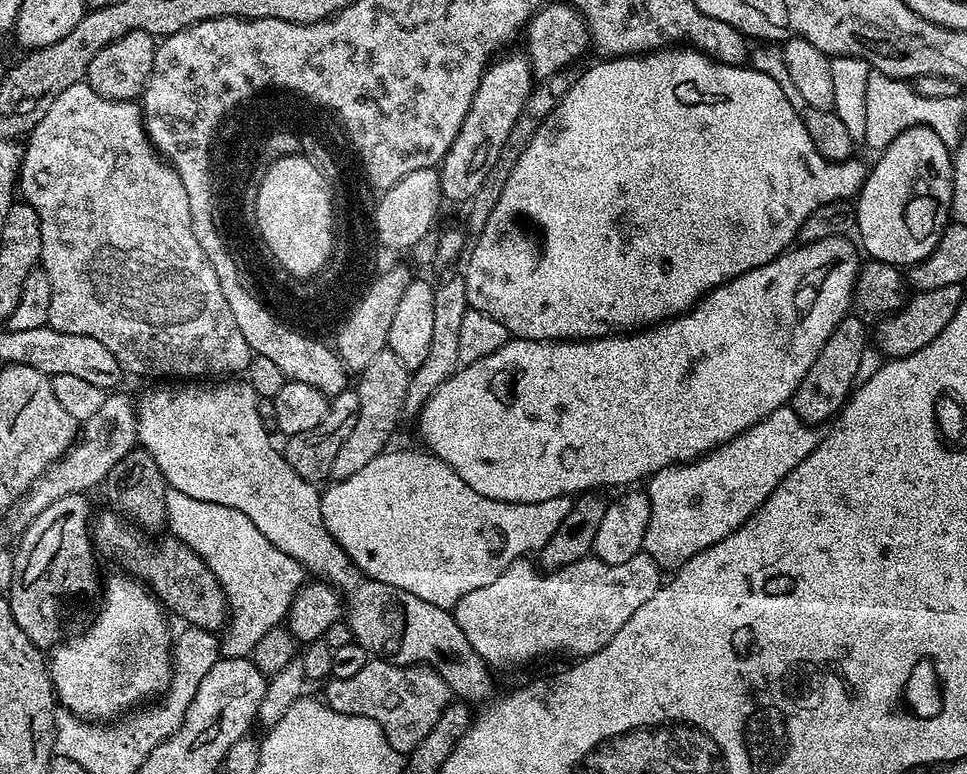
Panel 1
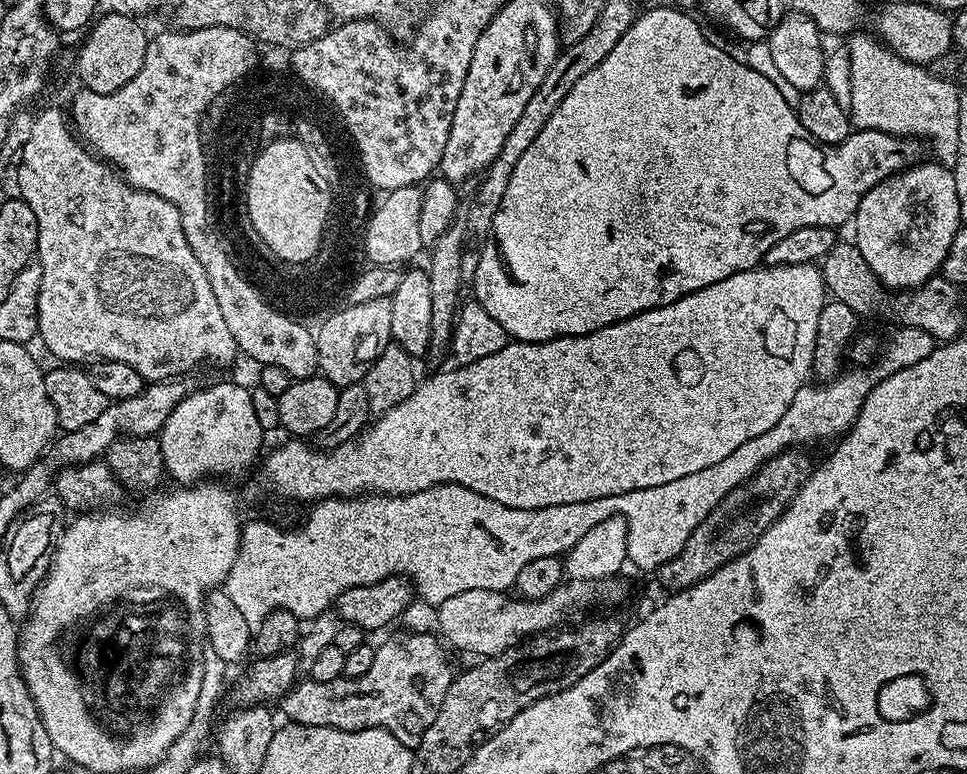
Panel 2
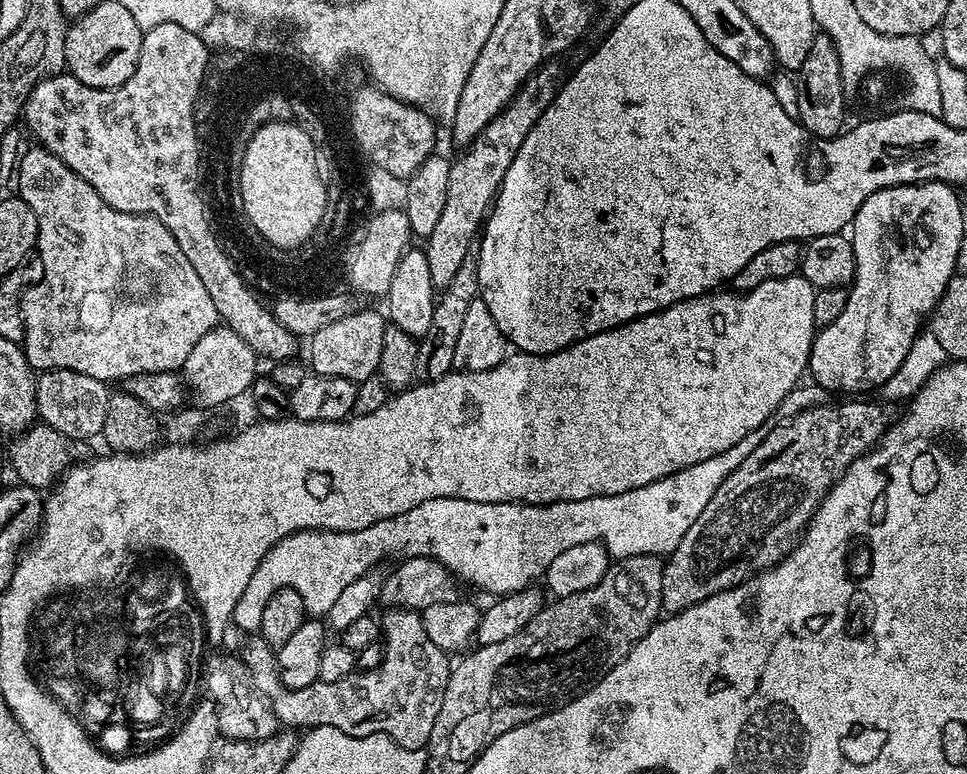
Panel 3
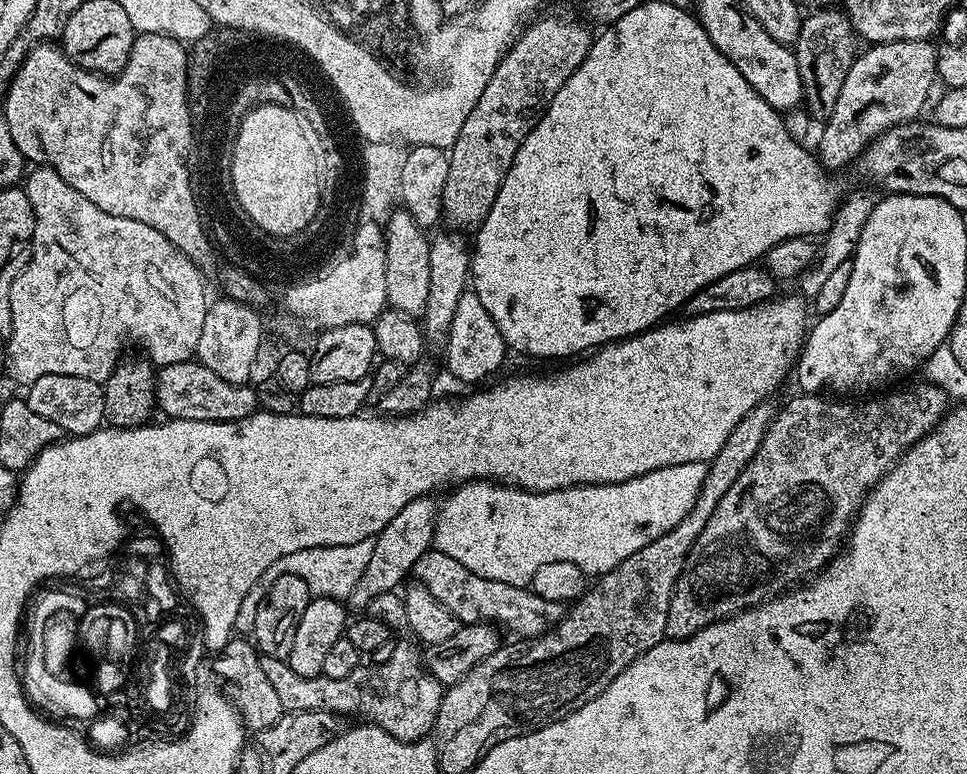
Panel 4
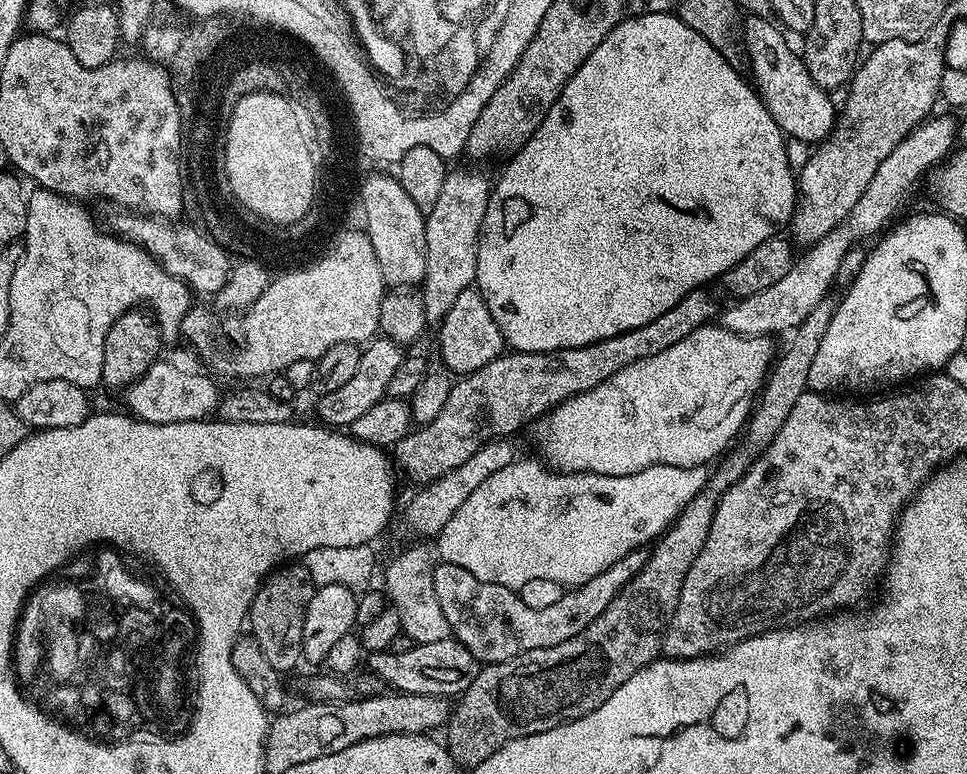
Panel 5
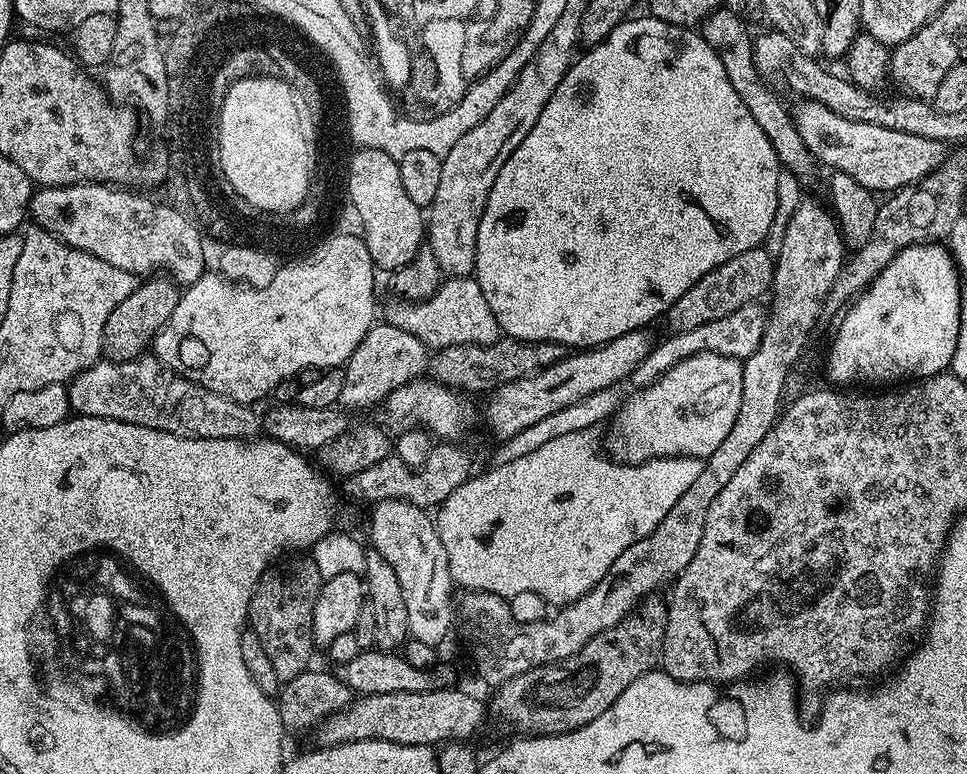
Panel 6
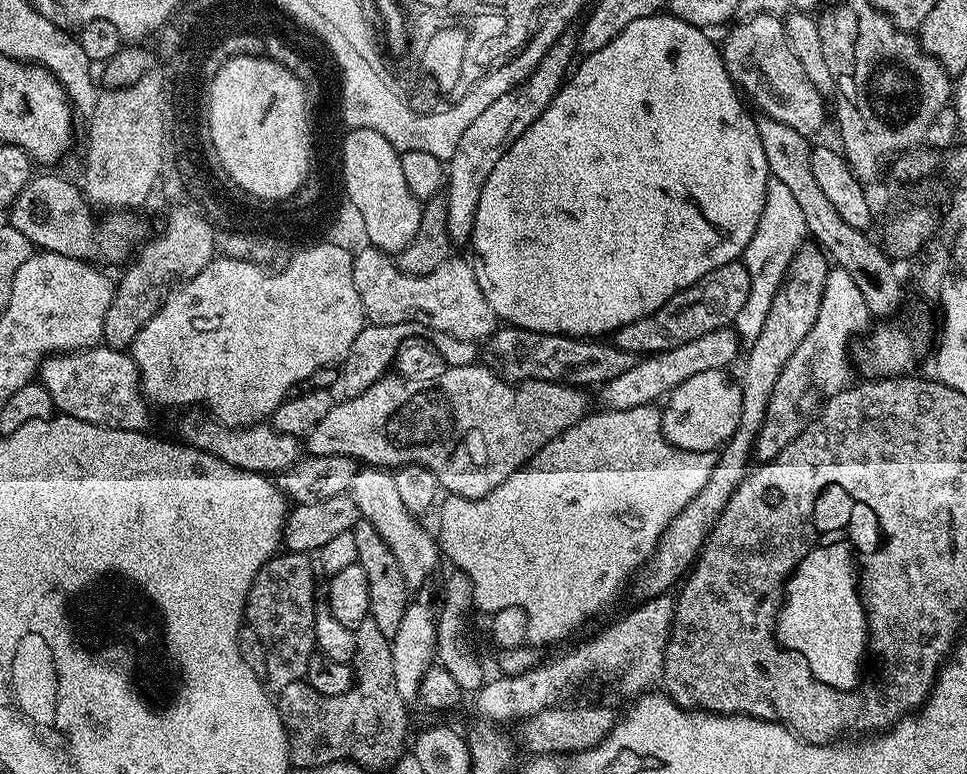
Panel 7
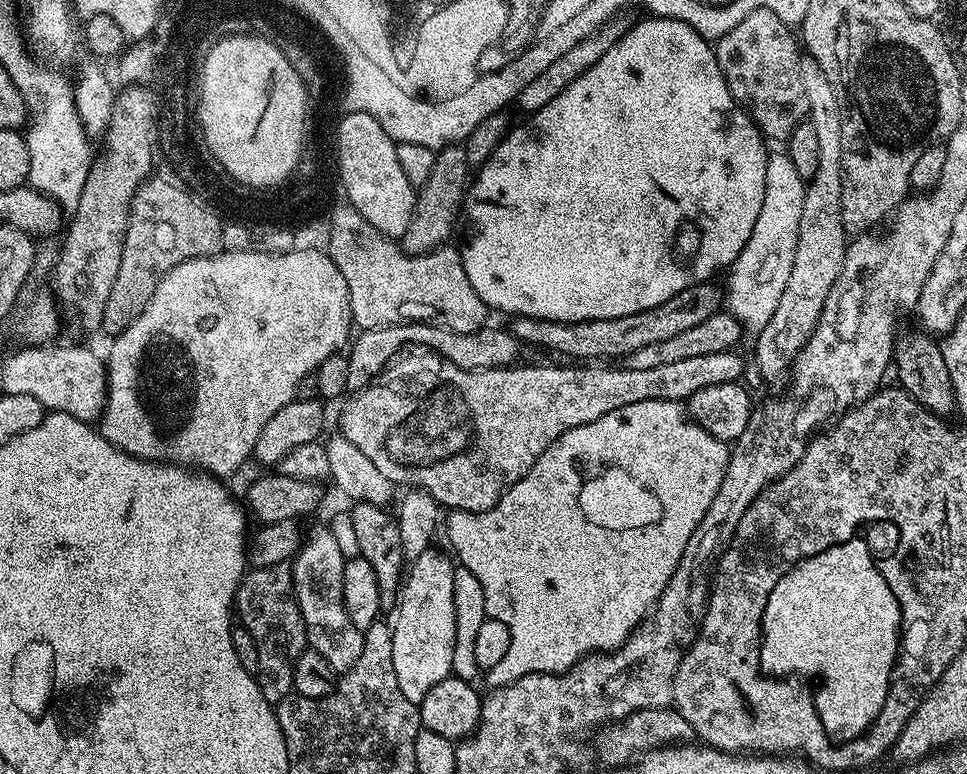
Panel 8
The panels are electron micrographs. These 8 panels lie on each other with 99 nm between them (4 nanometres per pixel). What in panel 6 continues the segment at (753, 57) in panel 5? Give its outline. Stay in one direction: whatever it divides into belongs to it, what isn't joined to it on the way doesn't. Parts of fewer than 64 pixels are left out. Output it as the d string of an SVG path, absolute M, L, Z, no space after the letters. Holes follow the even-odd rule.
M813 100L797 104L800 105L791 109L792 121L813 160L823 167L825 164L828 170L850 174L854 182L862 182L862 186L877 194L891 194L918 183L946 159L946 145L938 140L902 134L902 130L886 130L886 126L870 122L847 120Z

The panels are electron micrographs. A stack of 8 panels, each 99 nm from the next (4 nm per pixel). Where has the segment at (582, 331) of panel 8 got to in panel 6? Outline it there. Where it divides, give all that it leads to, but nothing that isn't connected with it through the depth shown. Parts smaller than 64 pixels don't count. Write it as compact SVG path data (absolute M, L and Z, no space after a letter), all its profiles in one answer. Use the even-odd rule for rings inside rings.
M761 246L745 250L730 258L730 262L722 262L722 266L710 270L710 274L698 278L698 282L694 282L694 286L690 286L690 290L686 290L686 294L682 294L674 306L670 306L666 314L667 331L673 334L692 330L694 326L706 326L706 322L726 318L726 314L734 314L734 310L742 310L742 306L757 303L760 295L763 292L765 295L771 289L776 269L773 253L768 253L766 249Z

